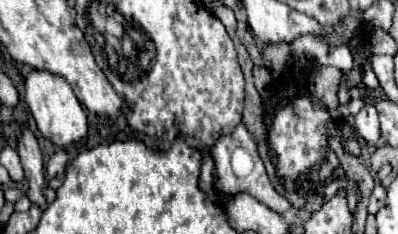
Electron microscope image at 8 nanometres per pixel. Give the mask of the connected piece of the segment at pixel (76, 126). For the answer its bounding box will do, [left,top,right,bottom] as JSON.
[25,69,87,147]

